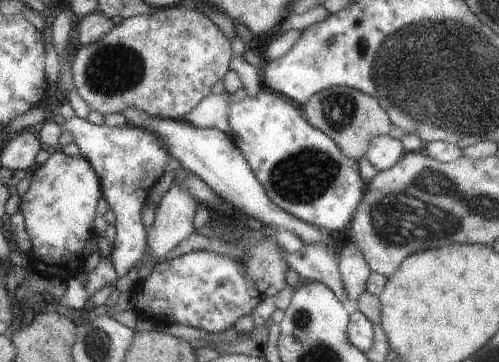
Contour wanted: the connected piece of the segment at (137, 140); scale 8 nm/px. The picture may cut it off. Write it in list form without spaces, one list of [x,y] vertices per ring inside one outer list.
[[[72,116],[70,119],[60,119],[56,117],[56,120],[59,121],[59,127],[61,132],[67,132],[73,139],[74,144],[78,147],[79,150],[79,156],[83,157],[83,159],[86,159],[89,162],[89,165],[91,166],[91,169],[97,174],[98,182],[100,183],[100,190],[102,198],[105,199],[107,202],[107,205],[109,205],[109,209],[114,213],[114,226],[115,226],[115,233],[113,236],[113,241],[111,246],[111,267],[115,270],[115,273],[117,277],[121,277],[131,267],[134,267],[134,265],[137,263],[137,261],[141,260],[141,257],[143,255],[143,251],[145,251],[145,236],[146,236],[146,229],[143,224],[141,224],[141,220],[139,219],[139,211],[141,211],[141,207],[143,207],[144,204],[147,203],[147,193],[153,186],[155,182],[158,181],[159,177],[164,172],[165,164],[172,158],[170,156],[170,151],[167,149],[166,143],[162,140],[162,137],[156,136],[154,133],[151,133],[150,131],[147,131],[143,128],[138,128],[135,126],[107,126],[106,124],[92,124],[91,122],[77,118],[76,116]]]

